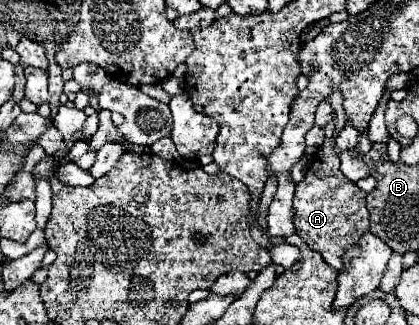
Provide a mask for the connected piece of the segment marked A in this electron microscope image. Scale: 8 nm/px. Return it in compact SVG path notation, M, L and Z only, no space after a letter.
M335 117L328 122L324 130L325 144L313 154L305 178L297 184L293 198L293 222L295 232L303 238L303 242L311 250L319 252L329 266L341 270L343 252L357 244L361 234L369 230L369 212L365 208L367 194L339 170L339 152L332 140L335 122Z

